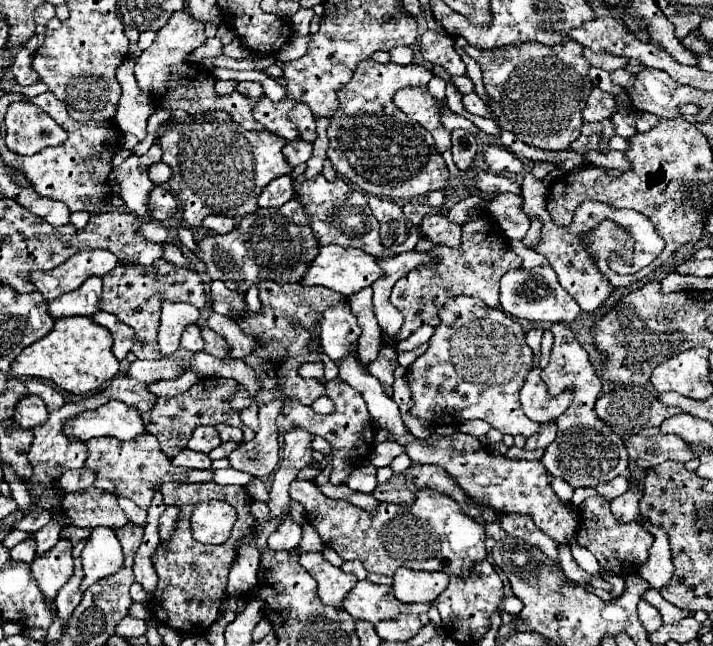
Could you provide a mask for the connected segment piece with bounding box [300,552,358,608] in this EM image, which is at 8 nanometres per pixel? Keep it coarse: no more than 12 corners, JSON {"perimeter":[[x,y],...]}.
{"perimeter":[[320,552],[300,554],[324,604],[342,608],[358,578],[328,564]]}

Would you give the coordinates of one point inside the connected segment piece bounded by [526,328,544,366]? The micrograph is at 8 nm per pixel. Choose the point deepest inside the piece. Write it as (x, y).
(533, 337)

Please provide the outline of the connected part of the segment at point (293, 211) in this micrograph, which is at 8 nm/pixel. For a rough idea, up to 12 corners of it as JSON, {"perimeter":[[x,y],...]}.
{"perimeter":[[304,204],[244,216],[196,256],[246,292],[300,282],[318,240]]}

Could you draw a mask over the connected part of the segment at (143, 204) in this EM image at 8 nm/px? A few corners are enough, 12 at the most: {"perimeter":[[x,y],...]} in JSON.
{"perimeter":[[158,140],[142,156],[128,156],[110,172],[122,186],[122,200],[142,220],[150,220],[154,184],[144,166],[162,158]]}

